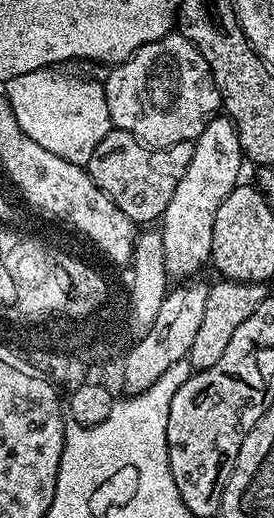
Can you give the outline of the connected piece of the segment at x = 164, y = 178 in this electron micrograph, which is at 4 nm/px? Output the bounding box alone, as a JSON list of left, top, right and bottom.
[86,129,192,225]

